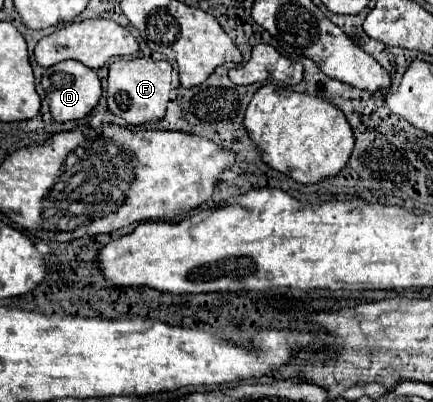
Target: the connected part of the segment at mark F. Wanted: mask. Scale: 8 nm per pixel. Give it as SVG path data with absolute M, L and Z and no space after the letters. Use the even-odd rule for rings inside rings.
M145 57L115 59L107 77L107 105L113 115L123 117L131 125L141 125L153 119L161 119L167 109L171 91L171 63L153 61Z

